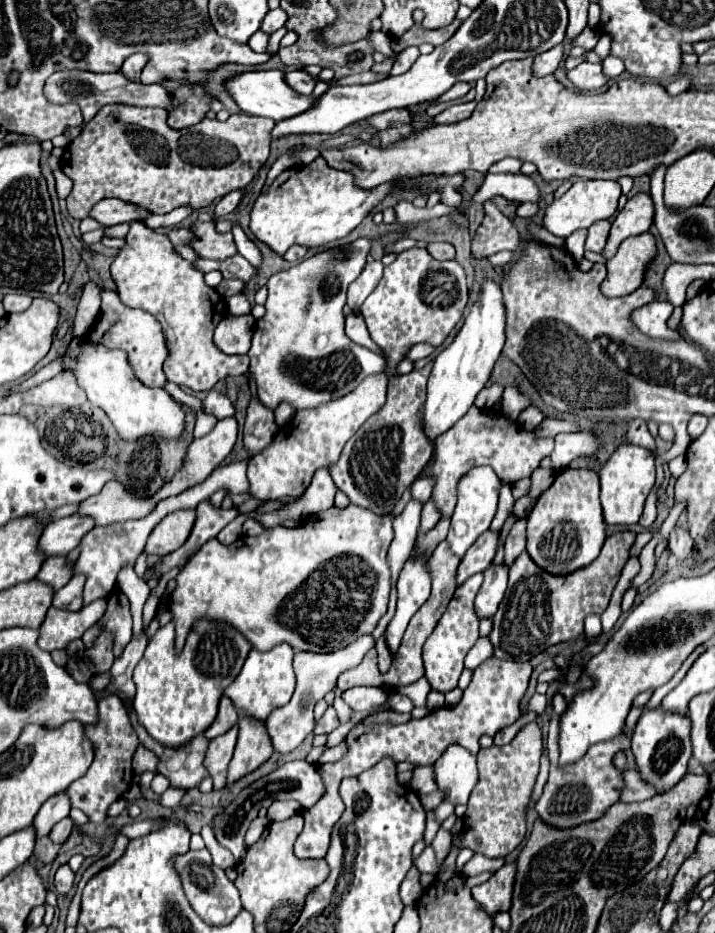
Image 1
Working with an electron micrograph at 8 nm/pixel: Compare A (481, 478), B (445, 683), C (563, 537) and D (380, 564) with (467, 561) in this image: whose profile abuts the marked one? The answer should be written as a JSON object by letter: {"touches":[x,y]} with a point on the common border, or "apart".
{"A":{"touches":[474,542]},"B":{"touches":[469,577]},"C":"apart","D":"apart"}

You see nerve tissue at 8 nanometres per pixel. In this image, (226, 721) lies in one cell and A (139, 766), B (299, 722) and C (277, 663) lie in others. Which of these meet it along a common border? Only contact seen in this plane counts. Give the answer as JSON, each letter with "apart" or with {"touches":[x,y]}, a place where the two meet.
{"A":"apart","B":"apart","C":{"touches":[232,702]}}

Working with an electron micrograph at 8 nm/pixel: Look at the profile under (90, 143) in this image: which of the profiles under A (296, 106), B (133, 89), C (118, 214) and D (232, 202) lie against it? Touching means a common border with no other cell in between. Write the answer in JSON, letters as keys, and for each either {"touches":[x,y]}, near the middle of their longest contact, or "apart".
{"A":{"touches":[260,116]},"B":{"touches":[117,103]},"C":{"touches":[121,199]},"D":{"touches":[232,190]}}

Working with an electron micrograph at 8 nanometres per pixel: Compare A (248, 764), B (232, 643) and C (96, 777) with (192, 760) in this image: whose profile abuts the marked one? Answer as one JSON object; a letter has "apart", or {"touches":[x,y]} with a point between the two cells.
{"A":"apart","B":{"touches":[161,743]},"C":{"touches":[136,733]}}

